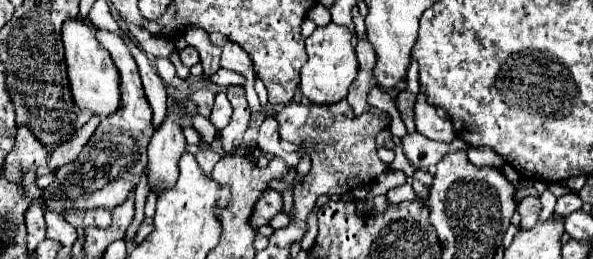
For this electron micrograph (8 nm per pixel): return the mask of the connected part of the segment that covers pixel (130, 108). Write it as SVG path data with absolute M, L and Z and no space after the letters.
M97 30L97 40L111 52L111 58L121 76L121 108L101 120L99 128L91 136L91 140L83 146L79 158L69 162L55 172L55 180L51 186L43 190L43 206L47 212L55 212L61 218L67 210L89 210L89 208L115 208L125 202L129 190L133 190L139 182L141 172L147 166L147 144L153 134L153 112L143 94L141 78L137 72L137 64L127 50L125 42L107 32Z

